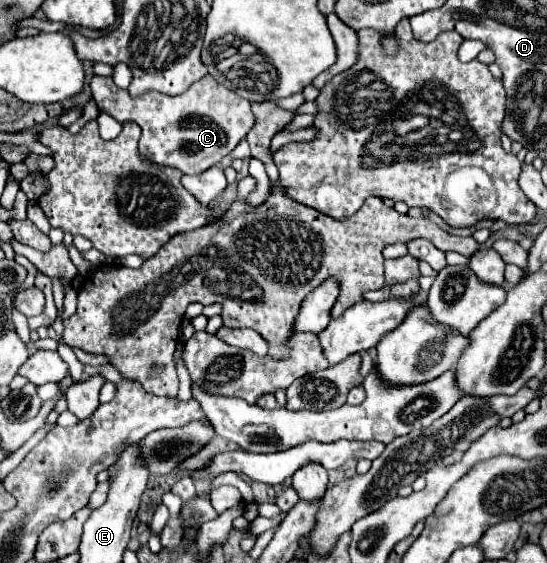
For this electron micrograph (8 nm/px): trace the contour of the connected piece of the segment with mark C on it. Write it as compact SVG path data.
M209 74L193 82L179 96L163 96L159 92L147 92L139 98L129 96L113 84L111 78L93 76L91 92L101 112L111 114L119 122L137 122L141 128L139 152L155 164L171 166L183 174L201 174L207 168L221 162L241 138L247 136L255 118L251 114L251 102L239 98L235 92L227 90L223 84L215 82Z

